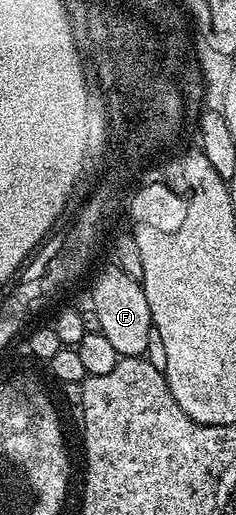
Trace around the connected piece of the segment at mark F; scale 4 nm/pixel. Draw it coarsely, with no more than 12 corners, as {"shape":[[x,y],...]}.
{"shape":[[117,266],[94,280],[89,307],[119,357],[145,357],[148,298]]}

